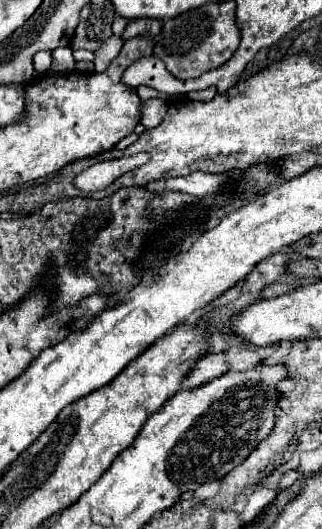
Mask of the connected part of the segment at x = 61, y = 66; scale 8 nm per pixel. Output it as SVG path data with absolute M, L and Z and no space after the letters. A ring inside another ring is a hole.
M57 48L53 50L53 64L49 68L51 74L71 74L75 68L75 60L71 48Z

